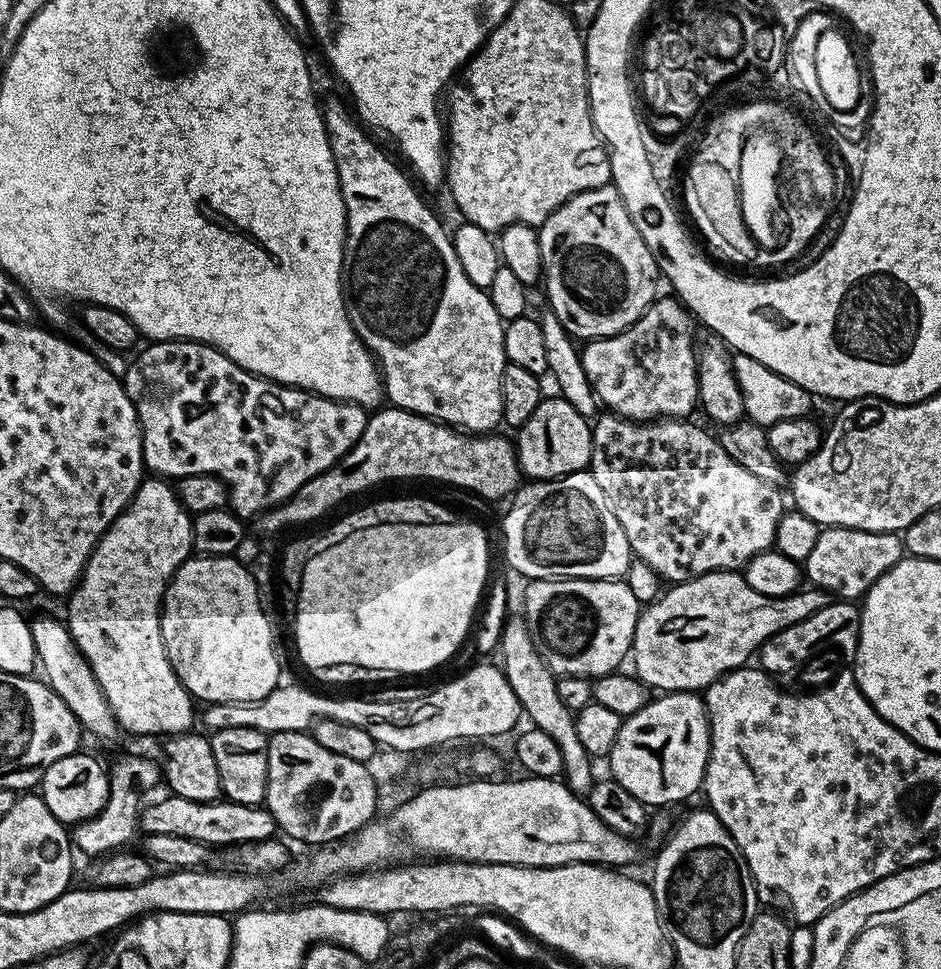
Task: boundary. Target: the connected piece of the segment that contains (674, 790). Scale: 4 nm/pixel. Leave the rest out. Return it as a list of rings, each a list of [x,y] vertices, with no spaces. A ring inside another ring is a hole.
[[[669,692],[656,697],[621,723],[612,753],[606,757],[606,764],[612,767],[611,779],[626,786],[645,806],[676,804],[699,793],[710,750],[708,711],[696,692]]]

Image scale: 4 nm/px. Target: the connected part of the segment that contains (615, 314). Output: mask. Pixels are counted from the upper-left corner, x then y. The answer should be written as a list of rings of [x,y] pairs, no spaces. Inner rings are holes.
[[[614,186],[591,188],[588,192],[579,192],[578,195],[571,196],[571,198],[565,200],[563,206],[558,210],[554,210],[554,214],[550,214],[550,218],[546,218],[546,222],[540,225],[538,231],[540,233],[542,262],[544,263],[542,288],[548,291],[547,307],[558,318],[558,322],[562,322],[562,326],[567,330],[569,336],[575,338],[577,341],[587,342],[597,340],[599,336],[613,336],[622,330],[626,330],[651,306],[653,300],[657,299],[656,276],[658,280],[658,269],[656,267],[656,259],[652,257],[652,252],[646,246],[646,242],[642,242],[642,234],[638,234],[638,226],[634,226],[634,222],[626,210],[626,206]]]

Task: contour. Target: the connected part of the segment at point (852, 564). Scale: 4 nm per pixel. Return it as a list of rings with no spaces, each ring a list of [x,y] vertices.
[[[824,526],[818,534],[818,543],[814,545],[814,550],[810,550],[810,558],[802,561],[802,572],[811,587],[824,589],[841,601],[856,602],[872,589],[874,582],[878,582],[878,578],[882,578],[886,570],[893,568],[902,559],[905,552],[904,541],[895,532],[867,532],[857,528]]]

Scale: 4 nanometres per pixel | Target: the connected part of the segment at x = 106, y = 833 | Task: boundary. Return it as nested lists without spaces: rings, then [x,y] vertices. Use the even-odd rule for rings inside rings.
[[[136,756],[133,760],[128,760],[125,764],[111,765],[110,768],[110,787],[108,789],[108,801],[103,810],[94,818],[83,820],[82,823],[75,825],[71,829],[70,839],[77,853],[85,852],[88,858],[96,858],[101,855],[100,848],[104,850],[120,850],[135,838],[138,833],[140,813],[140,792],[147,788],[152,788],[162,780],[162,768],[159,763],[151,764],[148,760]]]

